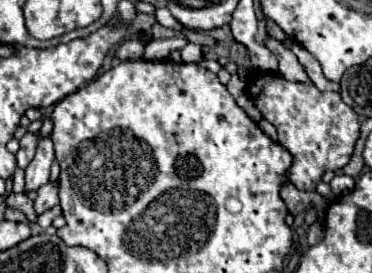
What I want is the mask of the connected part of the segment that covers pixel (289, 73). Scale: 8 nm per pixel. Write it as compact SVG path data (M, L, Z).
M266 36L264 46L278 58L278 62L280 62L280 74L282 76L286 76L288 80L298 80L298 82L308 82L310 84L310 78L306 76L304 68L300 66L300 62L296 60L296 56L292 54L290 48L286 48L280 40L276 40L272 36Z

